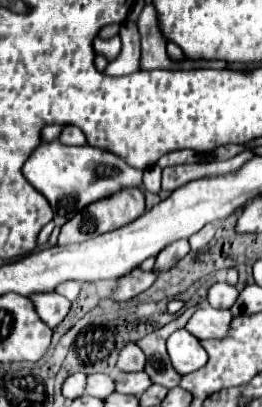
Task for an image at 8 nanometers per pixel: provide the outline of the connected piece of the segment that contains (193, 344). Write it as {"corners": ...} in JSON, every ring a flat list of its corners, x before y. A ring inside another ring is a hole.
{"corners":[[177,329,169,341,167,341,167,351,171,355,173,367,181,373,187,375,191,371,201,369,209,355,203,351,203,345,199,339,195,339,187,329]]}

